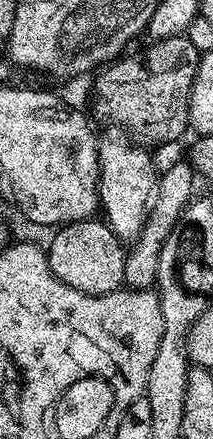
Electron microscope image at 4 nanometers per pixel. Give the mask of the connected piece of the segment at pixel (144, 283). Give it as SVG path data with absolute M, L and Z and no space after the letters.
M187 160L174 162L157 180L155 195L150 205L147 221L139 237L129 246L124 258L124 283L133 290L149 290L156 281L158 257L161 247L171 235L174 227L179 225L185 208L192 201L196 189L196 174L191 162Z

